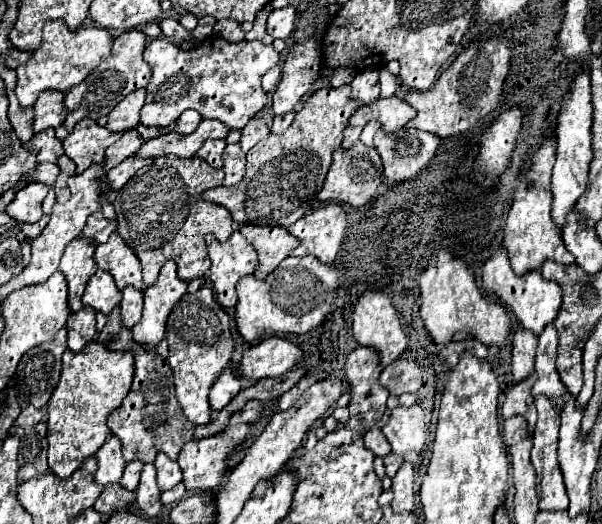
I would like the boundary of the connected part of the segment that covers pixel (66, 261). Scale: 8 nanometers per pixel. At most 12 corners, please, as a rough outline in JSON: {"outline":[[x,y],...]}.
{"outline":[[74,238],[60,270],[68,280],[70,310],[82,308],[82,294],[98,270],[96,242]]}

